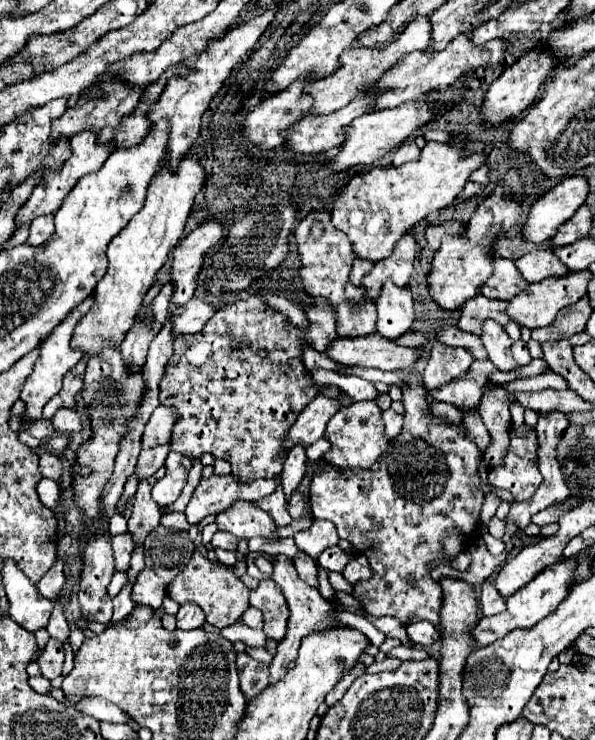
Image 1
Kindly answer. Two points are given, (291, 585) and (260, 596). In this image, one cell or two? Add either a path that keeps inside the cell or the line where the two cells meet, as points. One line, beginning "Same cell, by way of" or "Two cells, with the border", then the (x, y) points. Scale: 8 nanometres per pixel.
Two cells, with the border (271, 577), (281, 587), (290, 610), (285, 639), (279, 641)

